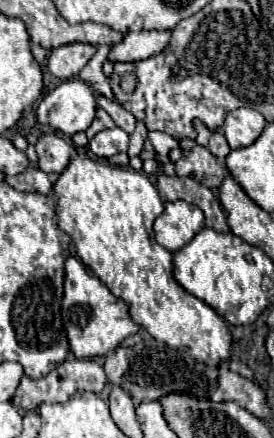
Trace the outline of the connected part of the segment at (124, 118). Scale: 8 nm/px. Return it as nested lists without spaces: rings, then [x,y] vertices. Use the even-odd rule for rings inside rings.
[[[98,97],[98,107],[104,107],[110,115],[112,115],[112,119],[114,119],[114,123],[120,127],[120,129],[124,129],[126,133],[132,133],[134,131],[134,125],[136,125],[136,119],[134,119],[134,115],[130,113],[130,111],[126,111],[124,107],[120,107],[118,103],[112,103],[112,101],[108,101],[106,97]]]

